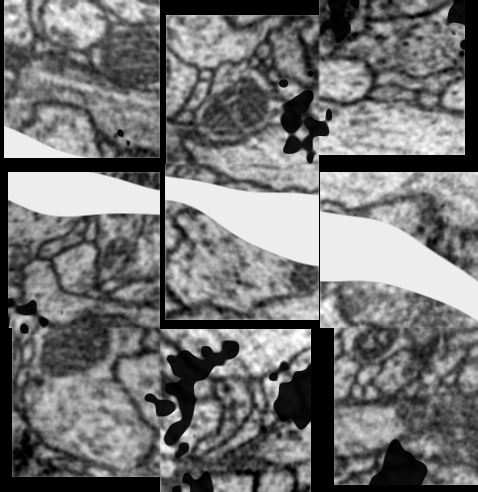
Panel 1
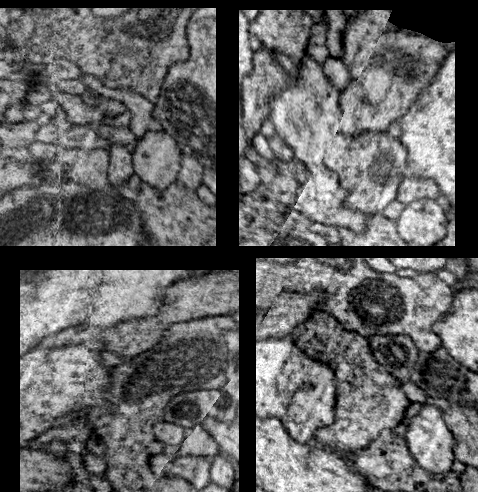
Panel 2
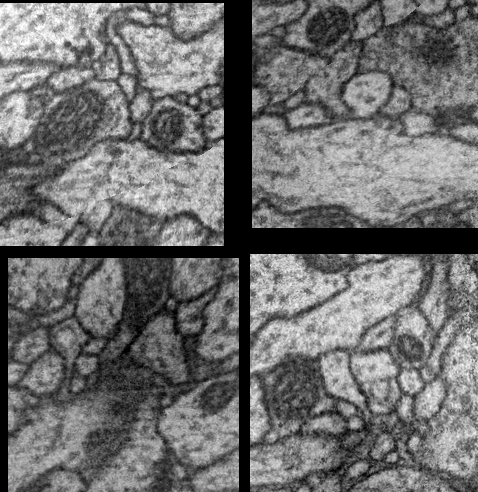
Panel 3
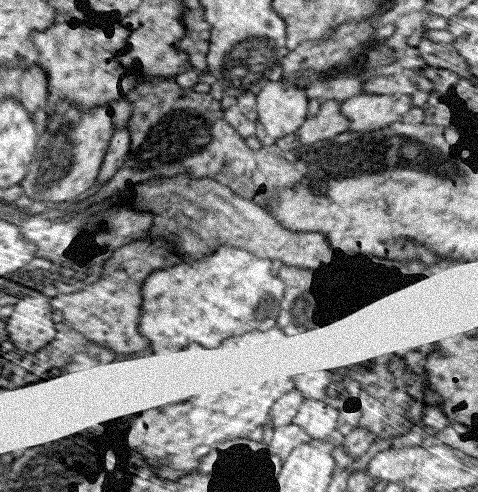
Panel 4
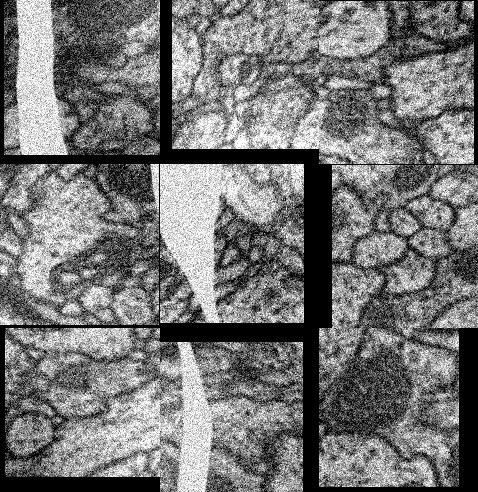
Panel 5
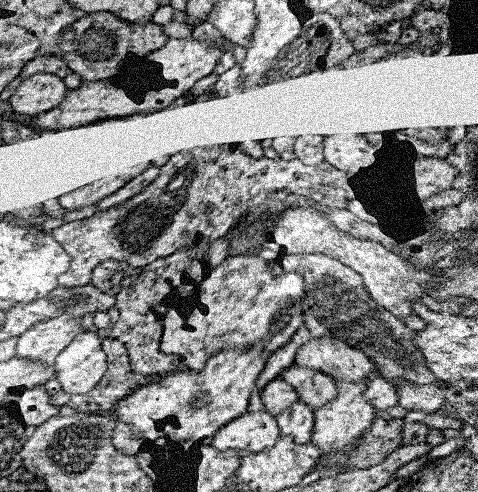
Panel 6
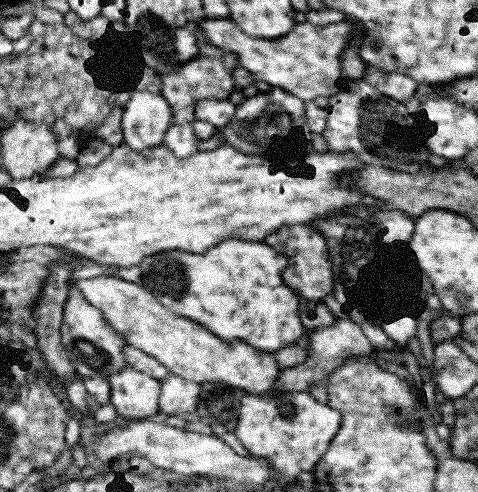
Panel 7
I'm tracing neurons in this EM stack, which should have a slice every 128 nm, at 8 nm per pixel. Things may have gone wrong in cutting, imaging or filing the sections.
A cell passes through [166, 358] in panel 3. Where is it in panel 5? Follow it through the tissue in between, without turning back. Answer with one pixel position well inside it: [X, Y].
[385, 248]

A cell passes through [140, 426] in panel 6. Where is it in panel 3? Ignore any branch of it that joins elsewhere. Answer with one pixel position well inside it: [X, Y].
[377, 288]

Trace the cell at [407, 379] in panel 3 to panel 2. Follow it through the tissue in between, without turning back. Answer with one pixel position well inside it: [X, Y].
[171, 434]

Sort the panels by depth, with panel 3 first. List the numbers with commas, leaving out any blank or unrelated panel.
3, 7, 1, 4, 2, 6, 5

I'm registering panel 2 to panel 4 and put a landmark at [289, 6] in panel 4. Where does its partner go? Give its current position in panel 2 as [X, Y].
[159, 47]

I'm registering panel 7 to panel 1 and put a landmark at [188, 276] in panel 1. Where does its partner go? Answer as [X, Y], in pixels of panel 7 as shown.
[281, 321]

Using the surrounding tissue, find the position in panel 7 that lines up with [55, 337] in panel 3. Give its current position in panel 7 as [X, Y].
[445, 328]

